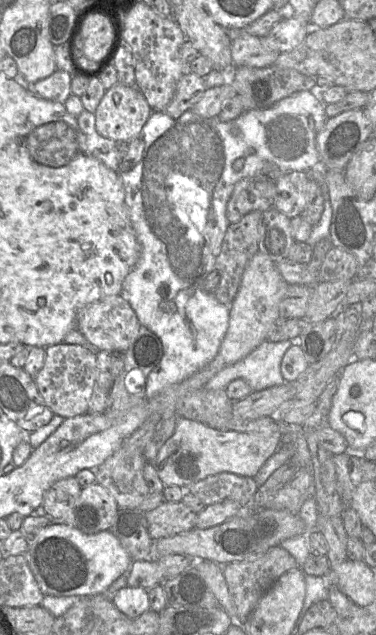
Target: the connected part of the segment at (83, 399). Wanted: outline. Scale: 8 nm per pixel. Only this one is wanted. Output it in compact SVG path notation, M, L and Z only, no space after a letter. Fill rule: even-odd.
M64 342L48 346L45 351L44 365L34 379L45 404L54 415L65 419L88 412L97 380L96 352L81 345Z

